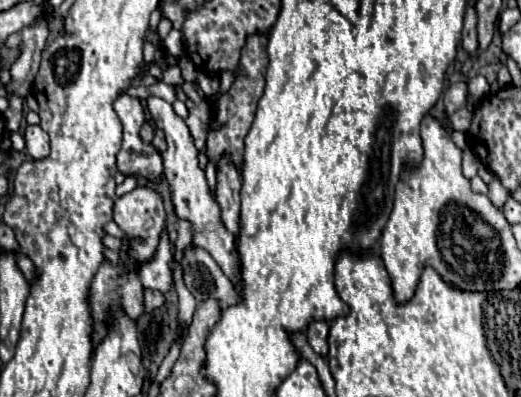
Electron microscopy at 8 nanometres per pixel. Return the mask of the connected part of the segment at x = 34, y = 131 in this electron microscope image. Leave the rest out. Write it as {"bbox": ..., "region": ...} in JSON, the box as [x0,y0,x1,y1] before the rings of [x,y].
{"bbox":[24,126,50,160],"region":[[[26,126],[24,140],[26,140],[26,150],[32,158],[42,160],[42,156],[50,154],[50,140],[40,126]]]}

